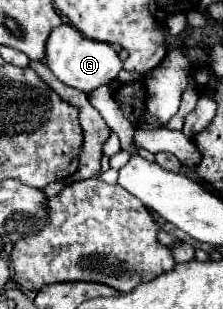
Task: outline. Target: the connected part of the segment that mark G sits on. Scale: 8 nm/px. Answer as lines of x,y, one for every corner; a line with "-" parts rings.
63,23
51,31
47,39
45,63
61,83
65,83
67,87
75,87
83,93
91,93
93,89
111,83
121,71
121,59
109,43
87,39
69,23

